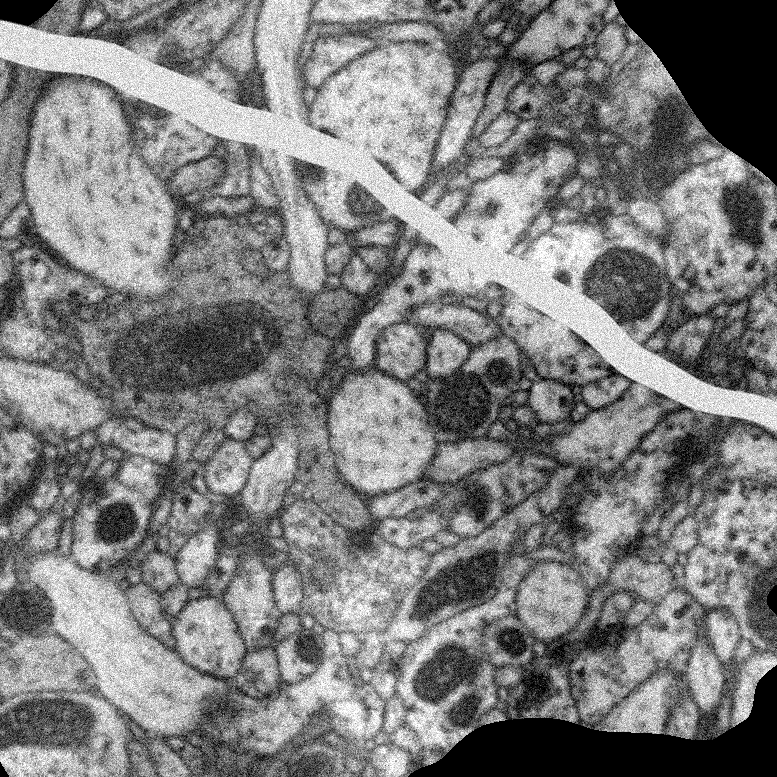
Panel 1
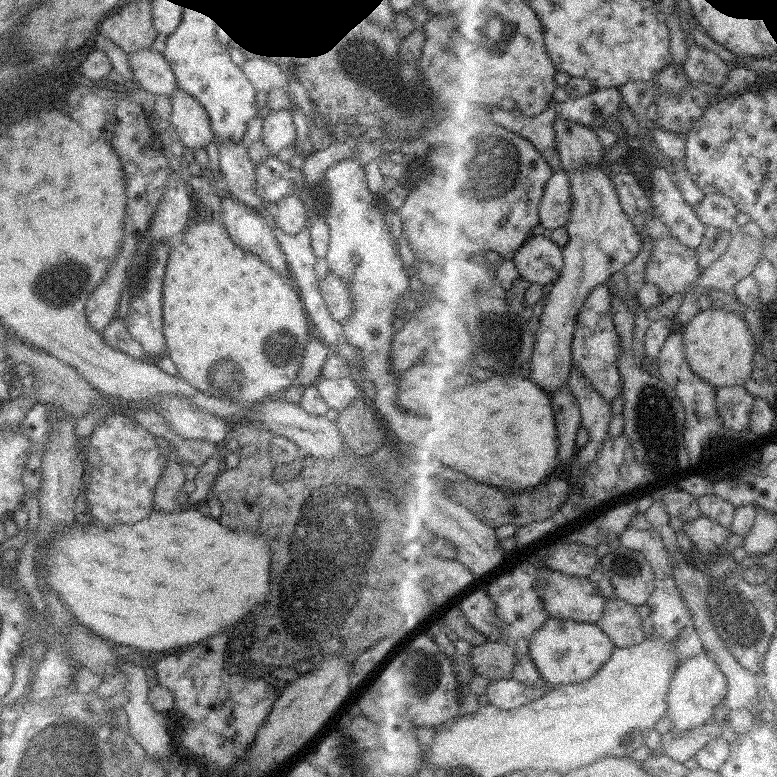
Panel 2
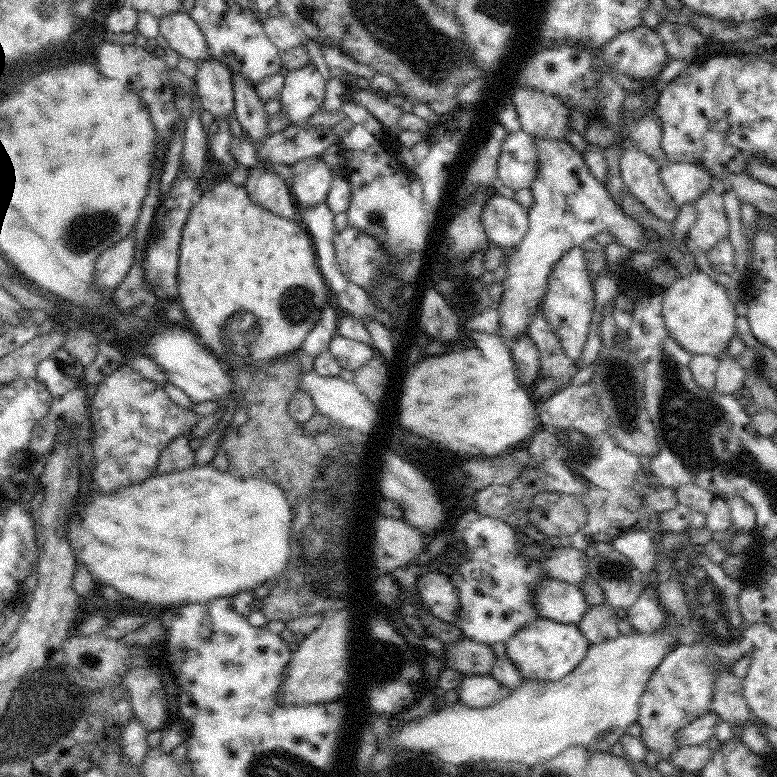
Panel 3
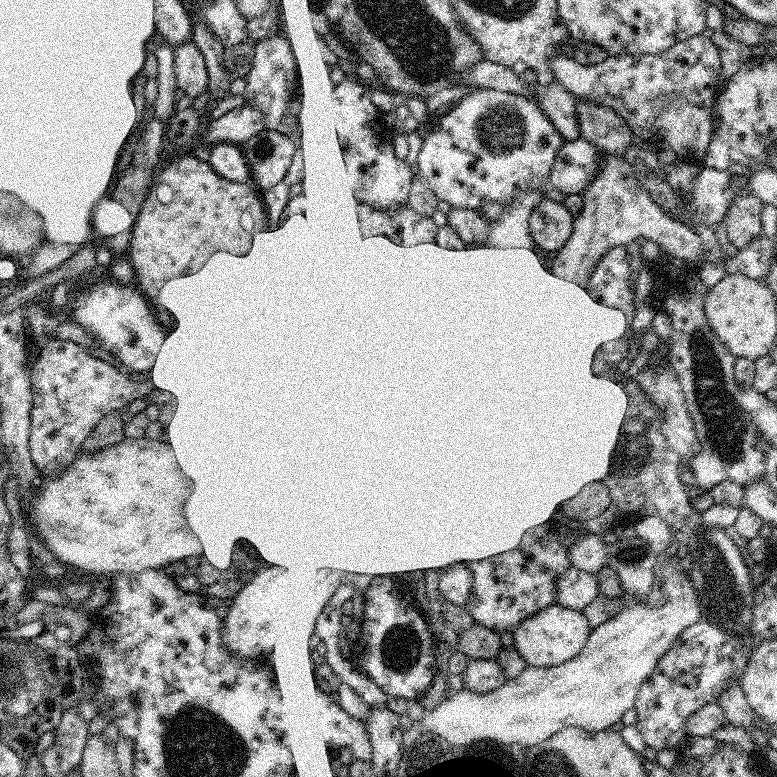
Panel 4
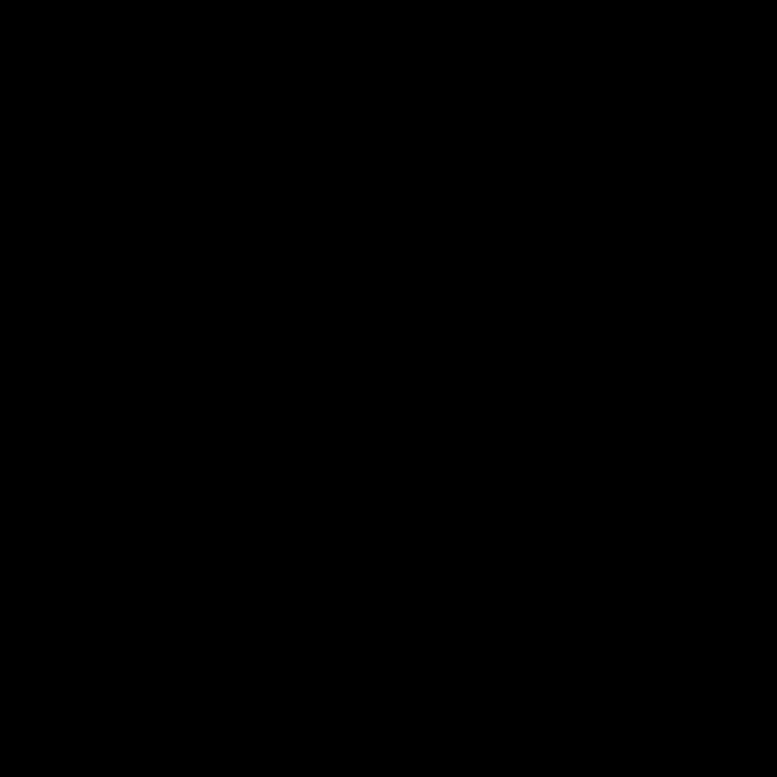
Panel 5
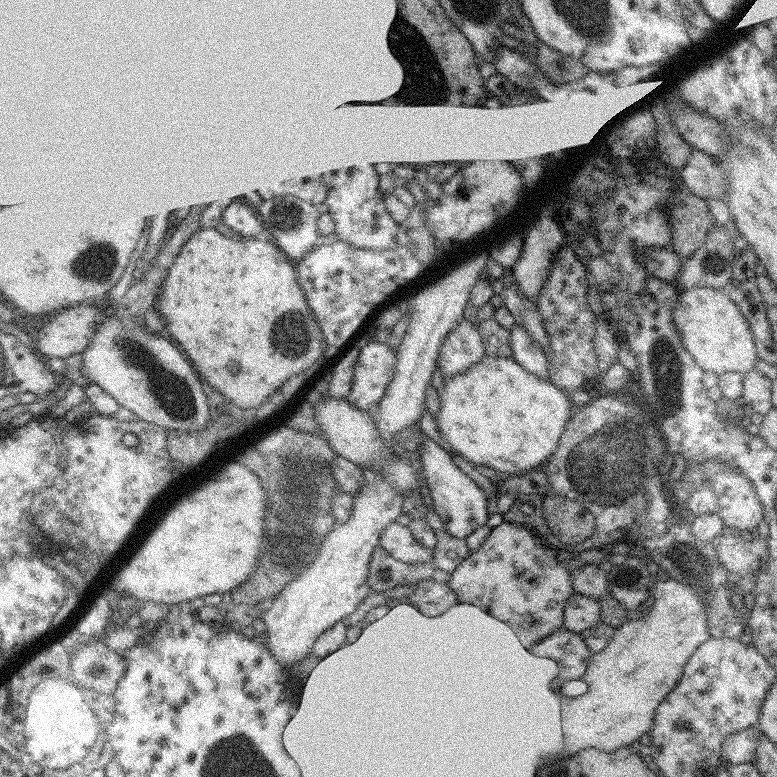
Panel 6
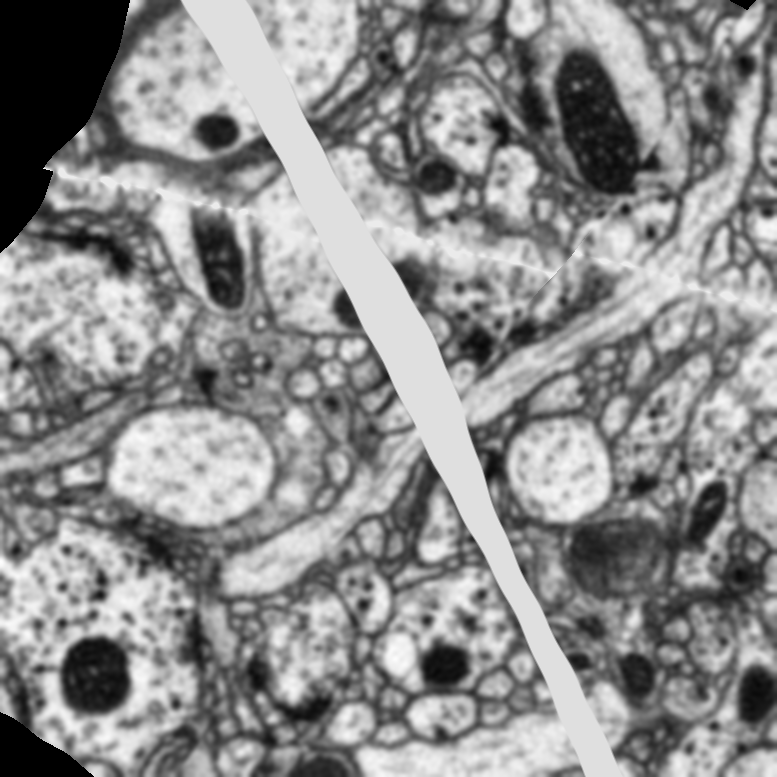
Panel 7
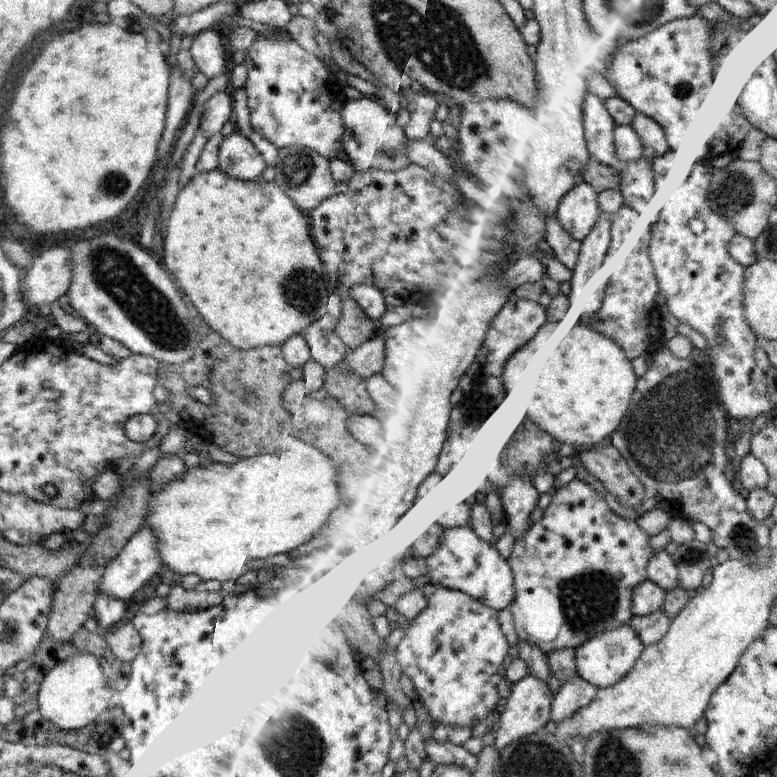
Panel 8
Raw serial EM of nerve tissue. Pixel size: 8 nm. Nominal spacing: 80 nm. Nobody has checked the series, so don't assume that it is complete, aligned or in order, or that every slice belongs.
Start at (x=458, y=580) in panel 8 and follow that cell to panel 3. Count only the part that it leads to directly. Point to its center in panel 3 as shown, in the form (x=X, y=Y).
(x=436, y=589)

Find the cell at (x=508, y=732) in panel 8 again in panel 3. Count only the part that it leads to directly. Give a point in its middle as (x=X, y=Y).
(x=479, y=691)

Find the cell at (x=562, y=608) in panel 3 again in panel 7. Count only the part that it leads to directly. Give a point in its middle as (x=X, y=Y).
(x=499, y=685)

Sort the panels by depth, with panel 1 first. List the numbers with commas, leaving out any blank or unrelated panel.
1, 2, 3, 4, 6, 7, 8

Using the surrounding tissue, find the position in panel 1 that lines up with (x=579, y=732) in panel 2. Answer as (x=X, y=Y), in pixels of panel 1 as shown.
(x=140, y=682)

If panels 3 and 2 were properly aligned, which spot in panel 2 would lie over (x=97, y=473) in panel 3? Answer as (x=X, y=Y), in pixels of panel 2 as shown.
(x=94, y=522)

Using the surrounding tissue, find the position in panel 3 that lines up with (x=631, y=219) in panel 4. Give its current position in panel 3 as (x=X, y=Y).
(x=587, y=215)

